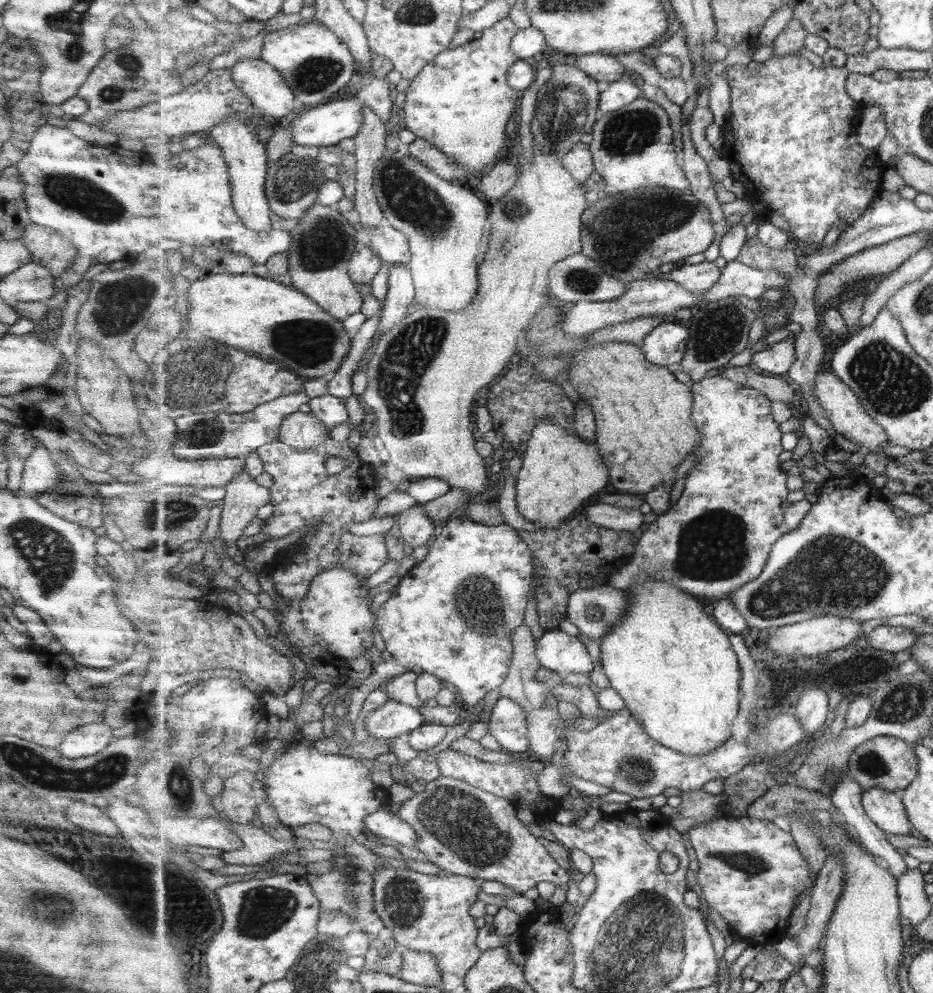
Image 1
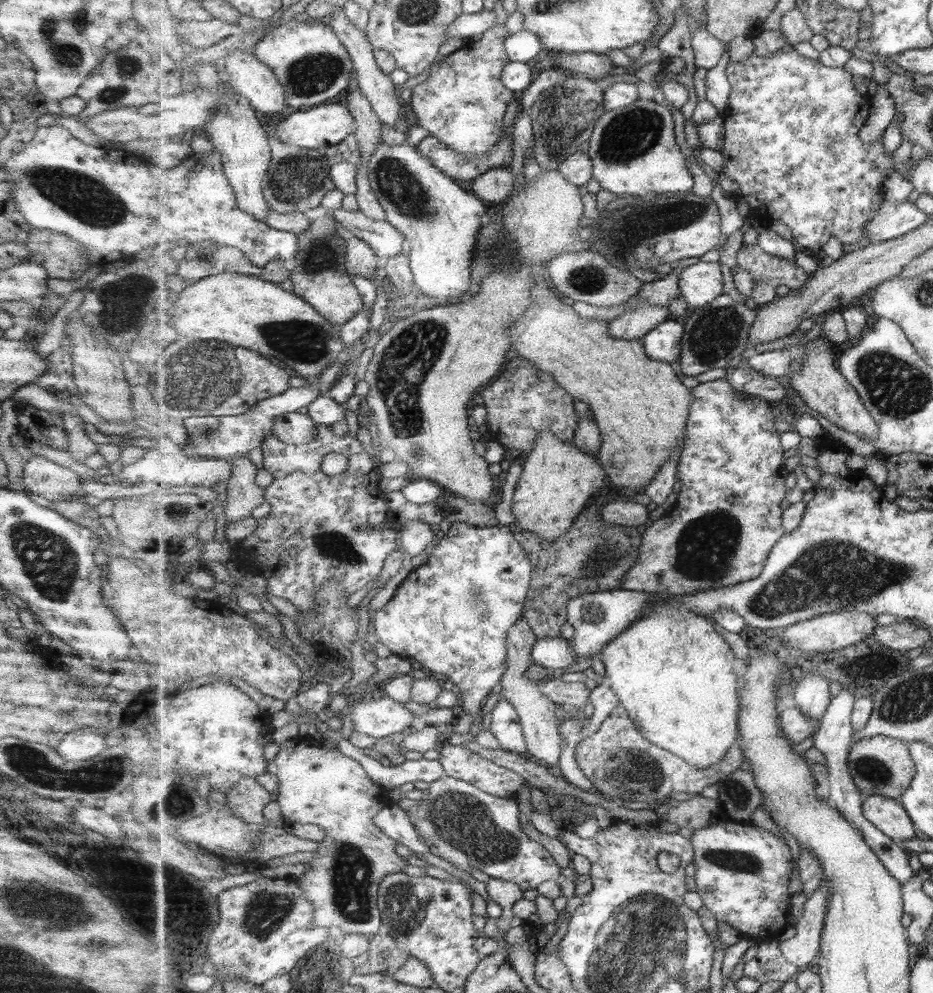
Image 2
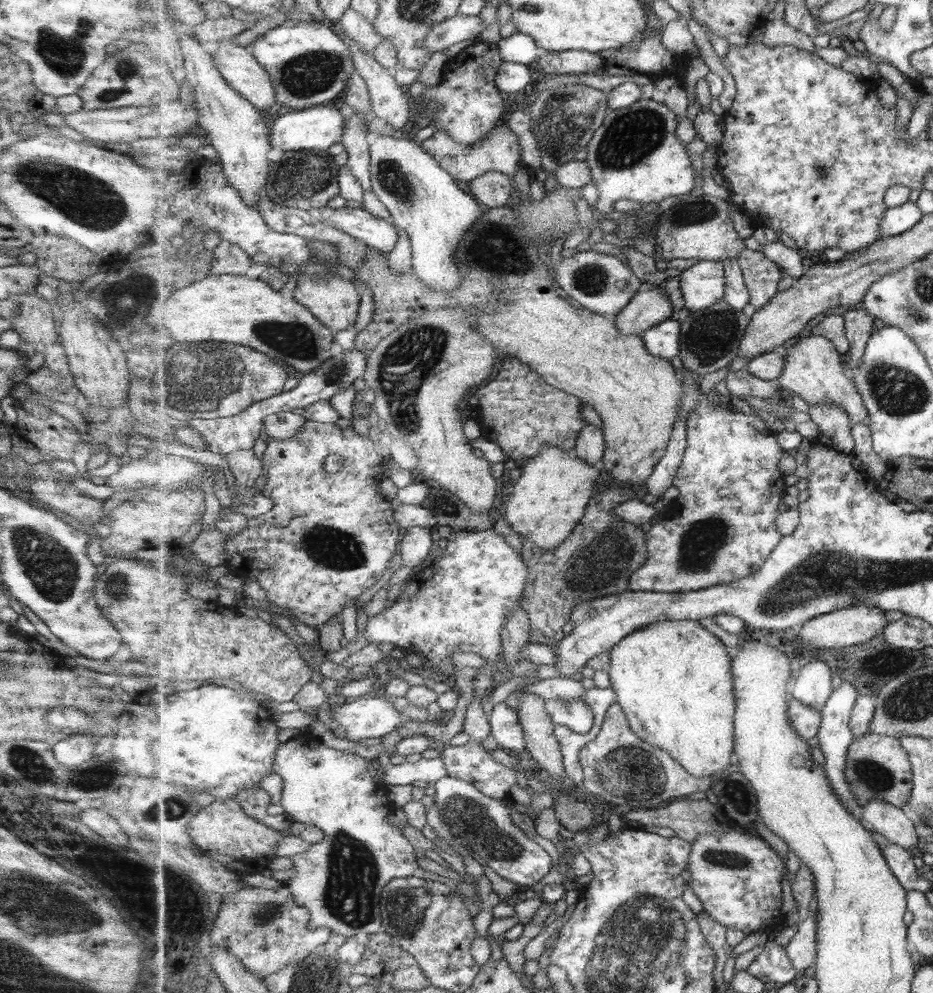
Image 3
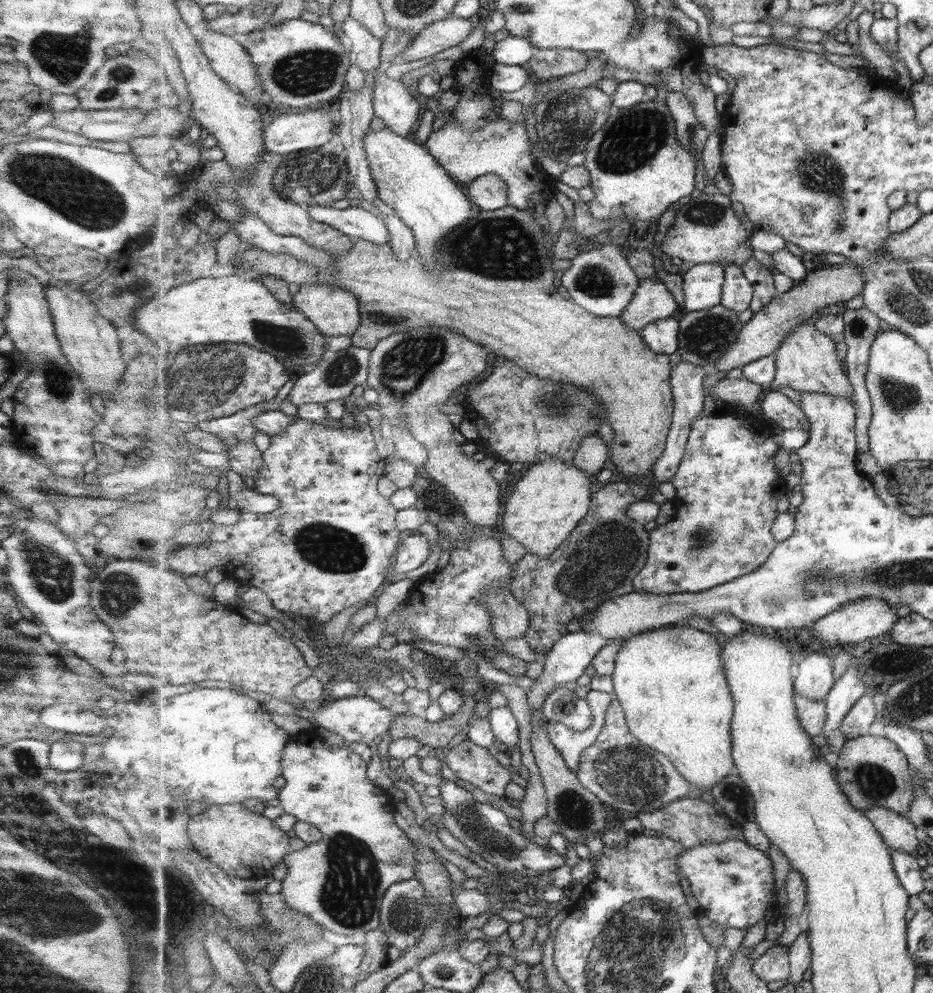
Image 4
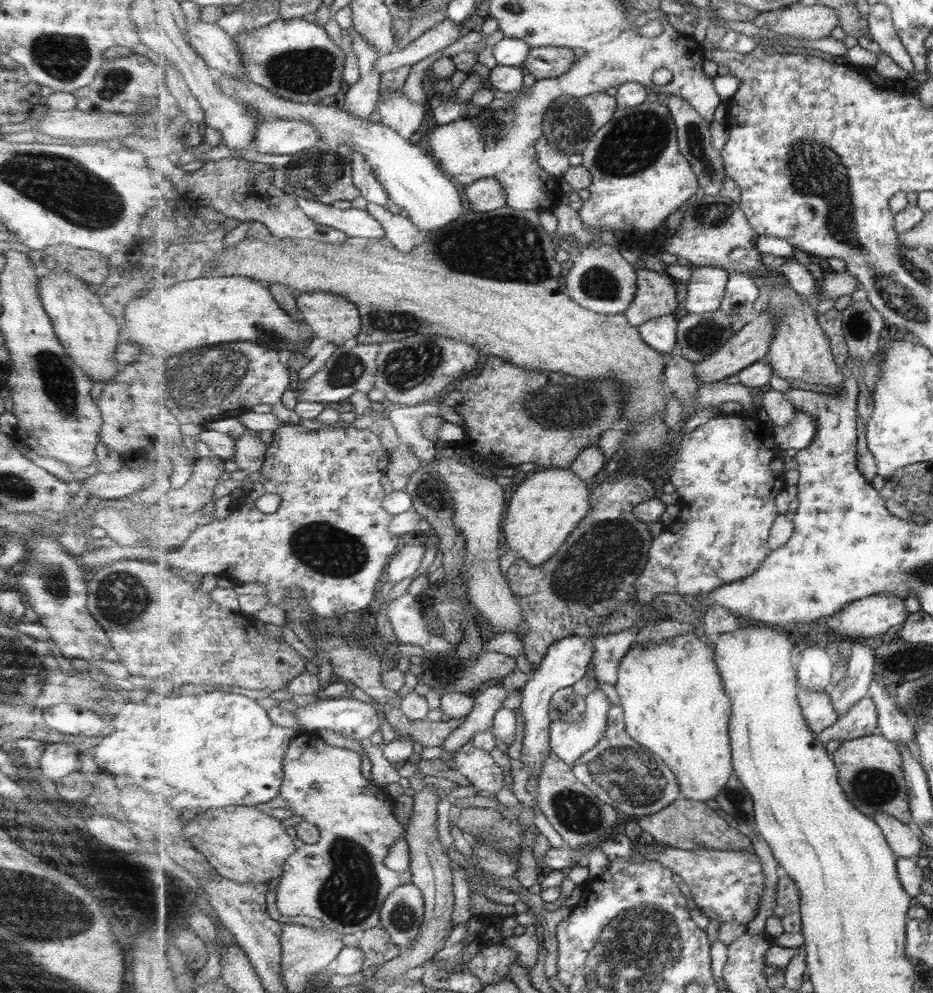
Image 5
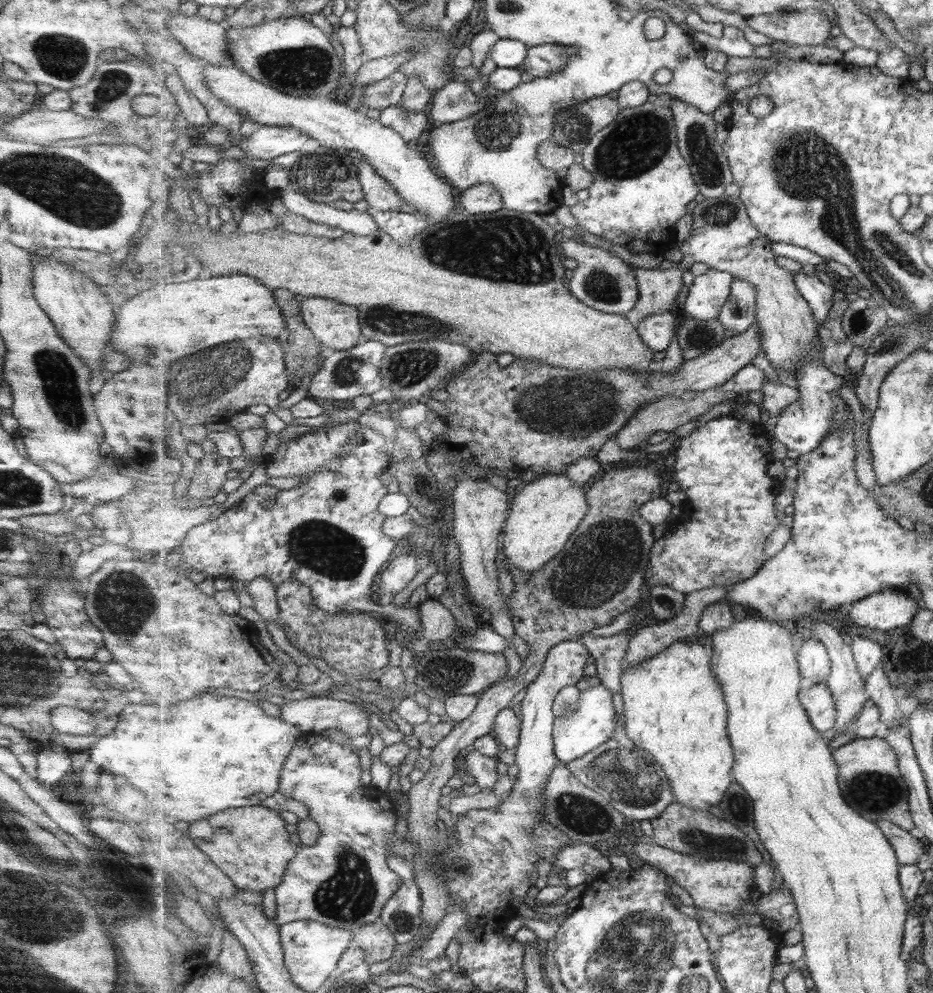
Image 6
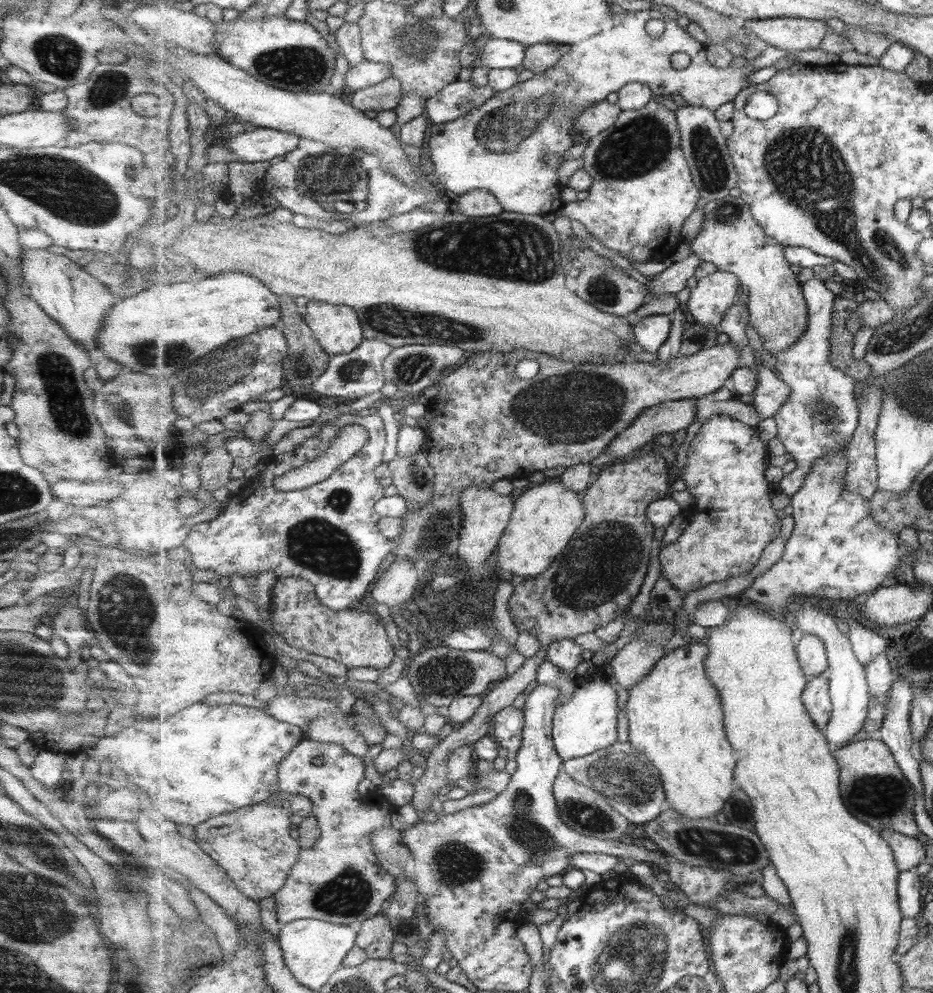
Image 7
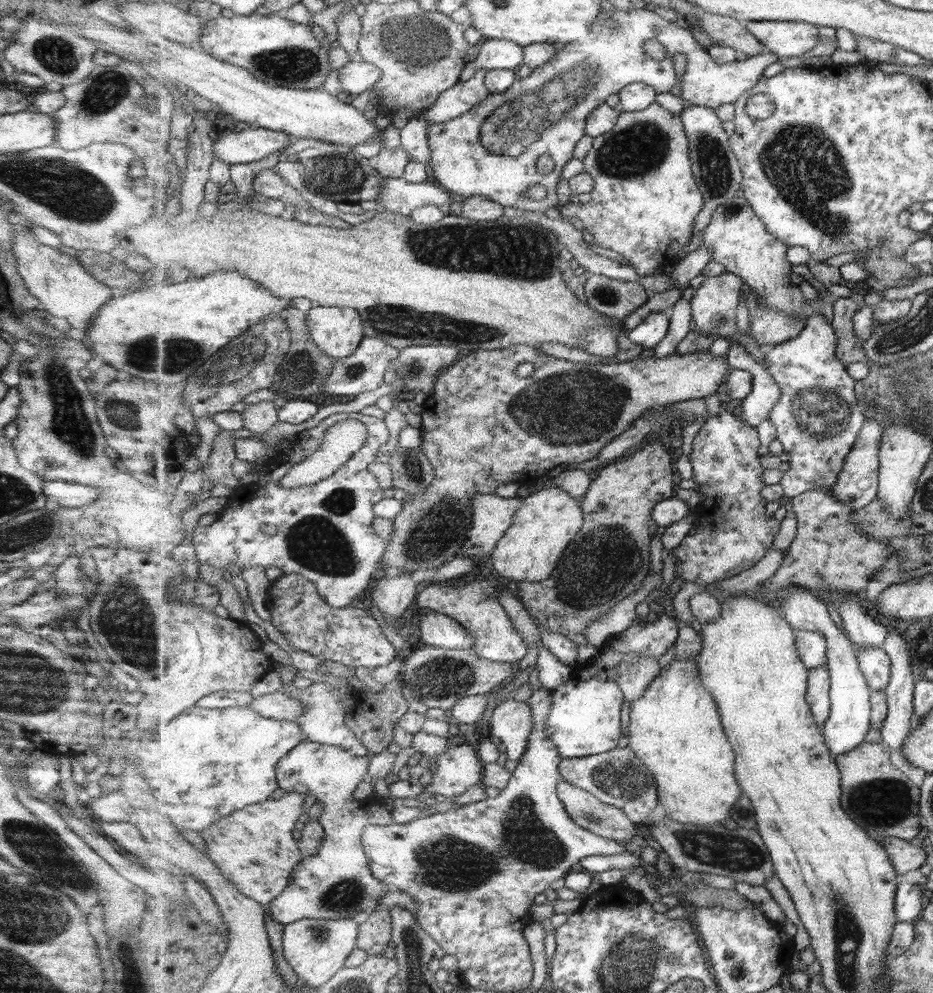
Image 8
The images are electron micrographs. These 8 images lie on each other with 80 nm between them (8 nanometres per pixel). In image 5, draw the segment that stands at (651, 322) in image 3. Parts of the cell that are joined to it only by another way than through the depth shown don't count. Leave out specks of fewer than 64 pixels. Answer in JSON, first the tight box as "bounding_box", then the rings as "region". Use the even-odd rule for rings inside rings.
{"bounding_box":[624,267,679,327],"region":[[[645,267],[636,269],[638,274],[638,289],[632,305],[624,312],[628,321],[635,327],[641,327],[646,322],[673,314],[679,308],[677,288],[674,276],[677,270],[665,270],[657,273]]]}

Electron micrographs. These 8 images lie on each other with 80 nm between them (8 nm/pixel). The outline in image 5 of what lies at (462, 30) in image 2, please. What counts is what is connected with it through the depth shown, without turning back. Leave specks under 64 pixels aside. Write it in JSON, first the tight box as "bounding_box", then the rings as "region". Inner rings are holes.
{"bounding_box":[376,16,461,74],"region":[[[448,16],[436,26],[431,26],[420,38],[409,43],[405,48],[393,50],[382,55],[376,62],[376,69],[383,74],[401,67],[413,67],[427,57],[439,55],[441,50],[449,48],[461,38],[461,23],[451,20]]]}

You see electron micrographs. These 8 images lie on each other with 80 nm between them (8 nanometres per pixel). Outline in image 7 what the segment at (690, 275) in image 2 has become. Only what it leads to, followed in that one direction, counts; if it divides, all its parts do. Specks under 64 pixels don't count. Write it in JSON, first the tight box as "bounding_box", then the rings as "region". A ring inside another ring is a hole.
{"bounding_box":[686,271,740,332],"region":[[[715,271],[697,280],[686,306],[695,322],[723,332],[729,307],[737,300],[740,278],[732,272]]]}

